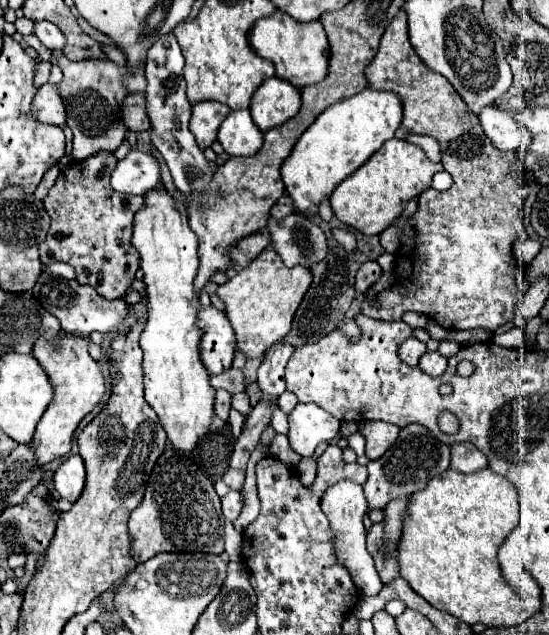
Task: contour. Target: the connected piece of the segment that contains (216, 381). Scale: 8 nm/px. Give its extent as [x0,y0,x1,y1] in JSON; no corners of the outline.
[210,369,246,393]

